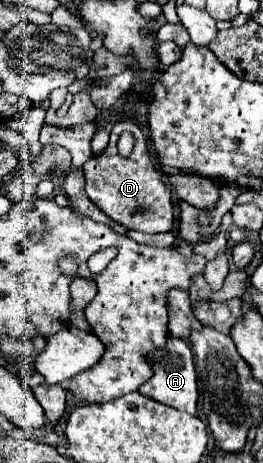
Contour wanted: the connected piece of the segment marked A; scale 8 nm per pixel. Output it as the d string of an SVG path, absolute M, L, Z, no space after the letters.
M170 336L164 348L158 348L156 352L148 352L148 362L152 364L152 378L138 388L142 396L148 396L160 404L172 406L176 410L184 410L188 414L196 414L196 404L198 404L198 384L196 384L196 370L194 370L194 360L188 342L182 338Z

